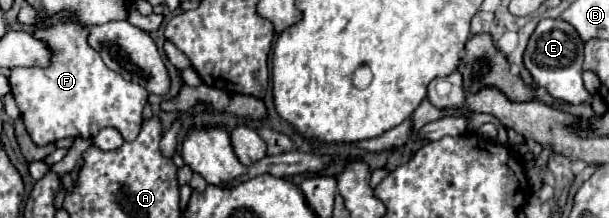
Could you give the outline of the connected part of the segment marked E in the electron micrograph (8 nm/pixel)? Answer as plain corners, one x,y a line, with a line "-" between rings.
560,18
542,20
536,26
524,54
524,64
530,70
536,86
546,88
556,100
568,104
584,104
590,100
590,92
584,88
582,82
582,72
584,72
582,62
584,62
584,42
576,34
576,30

